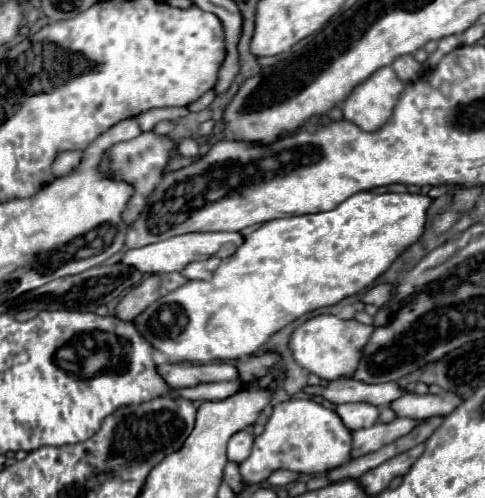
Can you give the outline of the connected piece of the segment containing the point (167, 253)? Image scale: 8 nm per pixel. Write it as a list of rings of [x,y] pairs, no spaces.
[[[231,231],[185,233],[185,235],[175,235],[175,237],[169,237],[165,241],[151,243],[151,245],[139,247],[139,249],[127,249],[119,263],[135,267],[141,273],[171,273],[171,271],[179,271],[185,265],[189,265],[193,261],[199,261],[199,259],[207,259],[207,257],[225,259],[225,257],[233,255],[239,249],[241,243],[243,243],[243,235],[241,233],[231,233]]]

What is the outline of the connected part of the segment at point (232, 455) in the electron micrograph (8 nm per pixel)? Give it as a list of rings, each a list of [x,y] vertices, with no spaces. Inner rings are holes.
[[[241,431],[241,433],[235,433],[229,441],[229,447],[227,447],[227,455],[229,455],[229,461],[233,463],[243,463],[249,453],[251,453],[251,447],[253,447],[253,435],[249,435],[247,431]]]

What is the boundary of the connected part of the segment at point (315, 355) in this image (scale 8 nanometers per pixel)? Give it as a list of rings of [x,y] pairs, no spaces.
[[[317,315],[295,329],[289,341],[289,349],[293,353],[293,359],[309,373],[315,373],[327,381],[349,379],[361,361],[363,347],[369,341],[371,333],[371,325],[363,325],[359,321],[343,321],[335,315]]]

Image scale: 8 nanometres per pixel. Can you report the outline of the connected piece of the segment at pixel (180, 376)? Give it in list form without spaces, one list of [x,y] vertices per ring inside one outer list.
[[[163,363],[157,367],[157,373],[163,381],[173,387],[197,387],[201,383],[215,383],[215,381],[235,381],[237,369],[231,363],[209,363],[209,365],[173,365]]]

